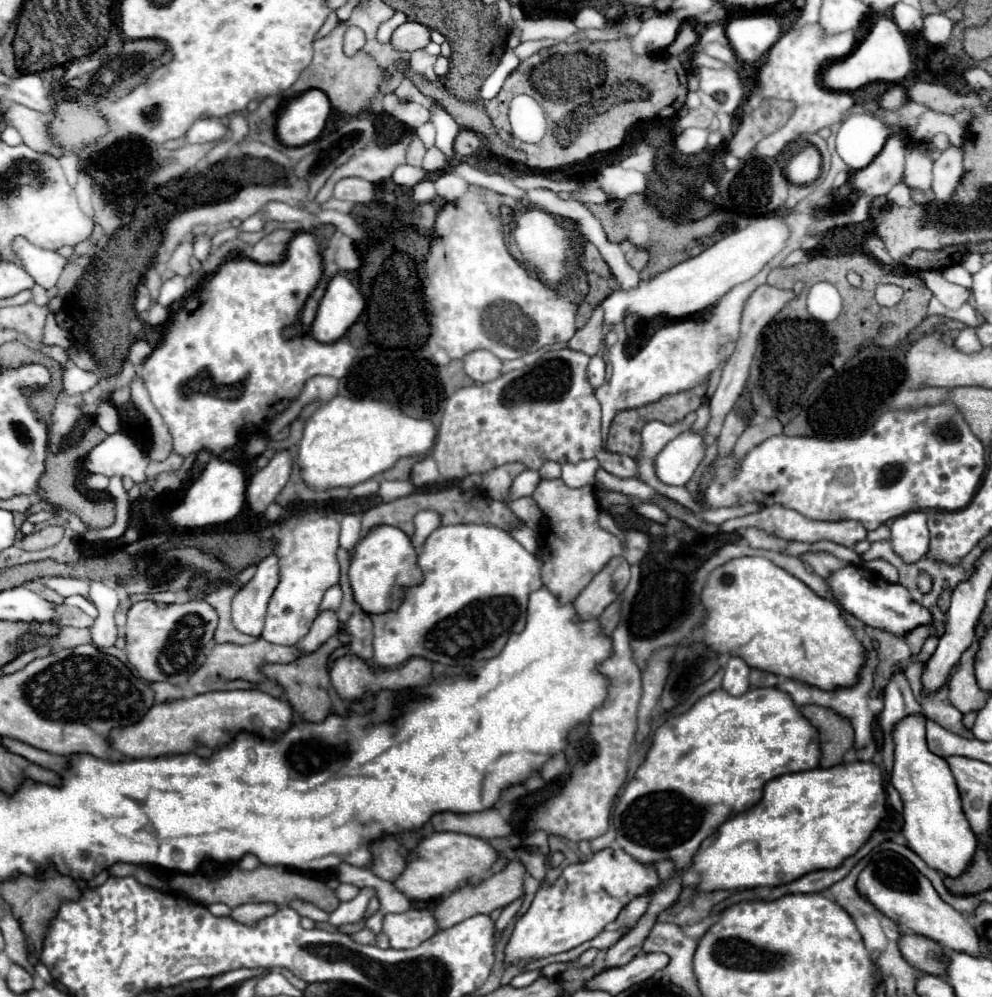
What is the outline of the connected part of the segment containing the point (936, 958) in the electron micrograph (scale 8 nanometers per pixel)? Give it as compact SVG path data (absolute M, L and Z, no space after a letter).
M902 933L902 937L898 939L898 947L904 961L910 963L916 971L944 975L946 961L942 959L942 947L932 939L916 933Z

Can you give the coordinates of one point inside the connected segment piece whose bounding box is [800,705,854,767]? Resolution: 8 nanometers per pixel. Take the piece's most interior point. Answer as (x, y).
(836, 736)

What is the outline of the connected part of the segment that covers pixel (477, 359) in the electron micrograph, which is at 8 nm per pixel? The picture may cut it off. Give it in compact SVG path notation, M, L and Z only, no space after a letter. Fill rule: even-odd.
M472 351L464 357L464 371L478 383L494 381L502 375L502 359L498 359L490 351Z

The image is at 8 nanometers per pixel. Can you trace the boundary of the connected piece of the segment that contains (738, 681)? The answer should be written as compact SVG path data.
M730 657L724 669L722 689L728 691L730 695L744 695L750 689L748 675L750 675L750 667L740 657Z

